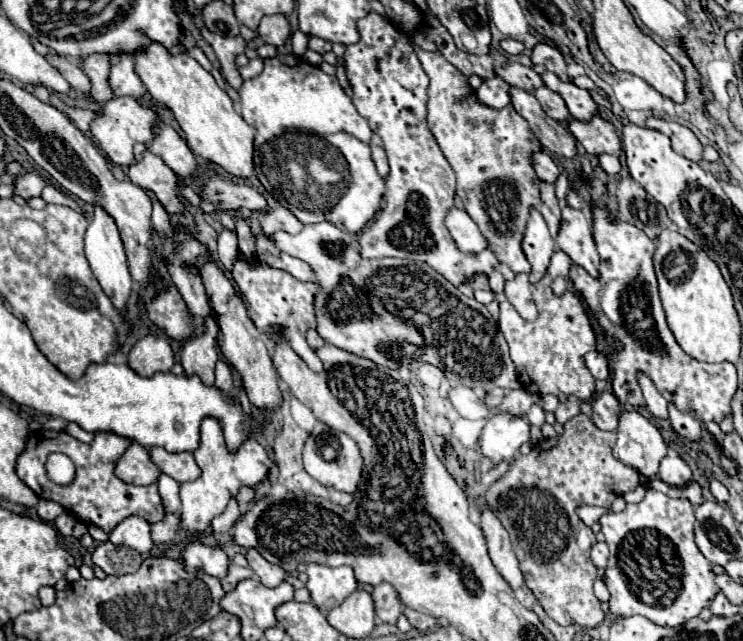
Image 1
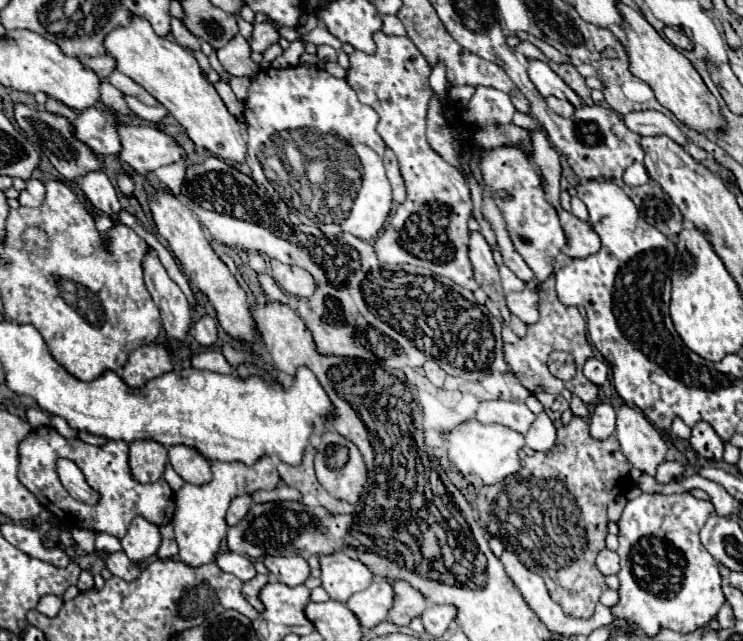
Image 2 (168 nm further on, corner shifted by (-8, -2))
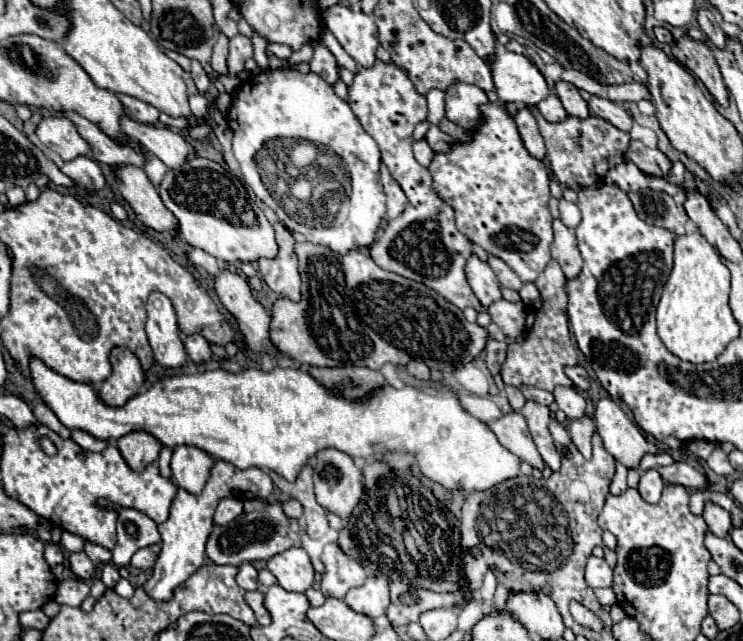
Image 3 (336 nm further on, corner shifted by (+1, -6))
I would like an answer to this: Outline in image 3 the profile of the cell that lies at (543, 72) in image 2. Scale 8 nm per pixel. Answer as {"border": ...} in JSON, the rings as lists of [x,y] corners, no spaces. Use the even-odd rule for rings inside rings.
{"border":[[[499,49],[491,71],[497,87],[495,93],[501,101],[537,105],[553,93],[545,83],[545,77],[525,55]]]}

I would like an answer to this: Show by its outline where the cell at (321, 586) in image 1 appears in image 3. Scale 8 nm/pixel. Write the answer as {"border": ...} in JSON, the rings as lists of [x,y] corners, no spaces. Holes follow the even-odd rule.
{"border":[[[335,543],[325,545],[321,553],[325,573],[321,577],[321,593],[325,597],[343,599],[353,587],[361,587],[367,579],[367,571],[353,559],[349,559]]]}

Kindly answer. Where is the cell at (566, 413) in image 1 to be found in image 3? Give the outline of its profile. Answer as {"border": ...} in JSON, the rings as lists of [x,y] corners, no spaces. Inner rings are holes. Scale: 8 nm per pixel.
{"border":[[[555,387],[555,401],[561,411],[565,411],[567,419],[581,419],[585,415],[585,399],[573,387]]]}

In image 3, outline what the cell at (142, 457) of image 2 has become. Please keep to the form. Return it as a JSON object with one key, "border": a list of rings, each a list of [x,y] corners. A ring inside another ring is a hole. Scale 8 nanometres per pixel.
{"border":[[[135,431],[135,433],[121,437],[117,441],[117,447],[119,447],[125,463],[133,471],[143,471],[147,465],[157,461],[163,445],[153,435],[143,433],[143,431]]]}

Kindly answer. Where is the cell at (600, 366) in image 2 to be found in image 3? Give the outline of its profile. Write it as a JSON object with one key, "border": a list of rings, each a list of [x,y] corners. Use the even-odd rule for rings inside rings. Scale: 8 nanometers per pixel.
{"border":[[[575,365],[575,367],[565,367],[565,375],[573,381],[573,385],[575,385],[577,389],[583,389],[583,391],[589,389],[589,375],[587,375],[587,371],[585,371],[583,367],[579,367],[579,365]]]}

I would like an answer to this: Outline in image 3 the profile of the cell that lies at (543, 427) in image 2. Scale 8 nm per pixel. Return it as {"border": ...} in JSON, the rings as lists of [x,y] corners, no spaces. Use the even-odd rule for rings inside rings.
{"border":[[[527,401],[525,407],[521,409],[521,413],[523,413],[525,419],[527,419],[529,433],[531,433],[531,437],[533,437],[533,443],[535,443],[537,451],[541,453],[543,461],[545,461],[553,471],[557,471],[559,465],[561,465],[561,455],[559,455],[559,451],[555,449],[553,439],[551,439],[551,433],[549,433],[549,429],[547,429],[549,419],[551,419],[549,407],[537,405],[535,401]]]}

